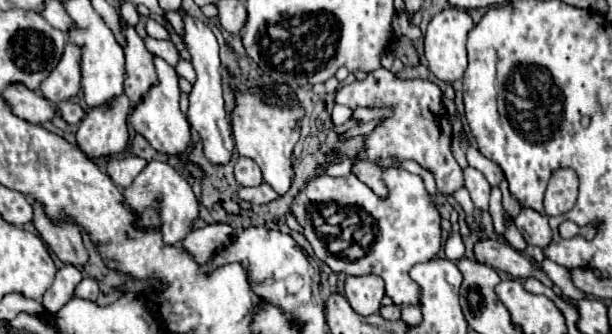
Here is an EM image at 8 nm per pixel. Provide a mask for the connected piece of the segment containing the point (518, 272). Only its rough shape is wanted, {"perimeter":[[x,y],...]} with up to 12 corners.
{"perimeter":[[476,243],[480,263],[516,279],[534,277],[552,287],[532,257],[506,243]]}

